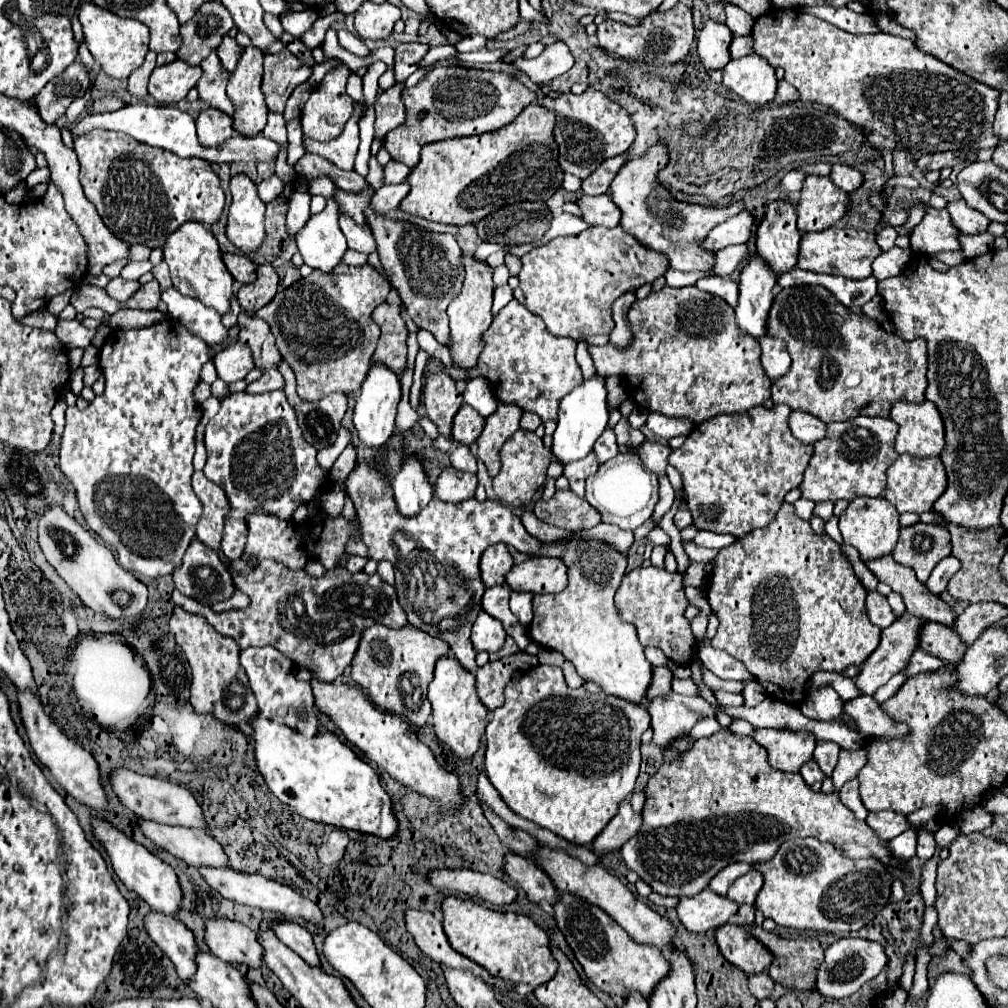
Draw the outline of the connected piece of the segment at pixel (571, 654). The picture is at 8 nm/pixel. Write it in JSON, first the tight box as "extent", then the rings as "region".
{"extent":[522,512,652,704],"region":[[[532,512],[522,514],[522,524],[526,526],[530,536],[546,542],[546,546],[542,548],[542,554],[538,554],[538,556],[564,558],[566,566],[570,566],[570,584],[566,586],[566,590],[562,590],[558,594],[534,596],[534,620],[528,628],[528,634],[532,636],[532,640],[536,644],[550,648],[550,650],[558,650],[560,654],[564,654],[566,660],[570,660],[576,666],[576,672],[584,680],[598,684],[602,688],[602,692],[616,696],[616,698],[622,698],[622,700],[628,700],[632,704],[640,704],[650,688],[650,682],[652,682],[652,664],[644,656],[644,646],[638,640],[636,628],[622,622],[622,618],[618,616],[616,606],[614,606],[614,594],[616,594],[620,580],[626,572],[626,556],[620,552],[614,552],[614,548],[610,548],[610,546],[602,546],[602,542],[584,542],[582,546],[574,546],[574,544],[562,546],[556,540],[570,538],[572,532],[560,530],[552,524],[546,524],[546,522],[538,520]]]}

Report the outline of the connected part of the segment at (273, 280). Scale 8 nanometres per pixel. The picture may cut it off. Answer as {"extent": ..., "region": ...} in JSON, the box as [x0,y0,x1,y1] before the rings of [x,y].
{"extent":[238,264,278,314],"region":[[[262,264],[256,268],[256,280],[250,284],[242,284],[238,290],[238,302],[246,314],[256,314],[262,306],[266,306],[278,288],[278,274],[270,264]]]}

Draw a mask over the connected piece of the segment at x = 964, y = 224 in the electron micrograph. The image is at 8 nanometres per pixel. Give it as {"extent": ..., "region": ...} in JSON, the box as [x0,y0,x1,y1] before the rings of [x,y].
{"extent":[946,200,988,234],"region":[[[956,200],[956,202],[948,202],[946,210],[950,212],[952,224],[956,226],[956,230],[960,230],[962,234],[984,234],[988,228],[988,218],[970,208],[964,200]]]}

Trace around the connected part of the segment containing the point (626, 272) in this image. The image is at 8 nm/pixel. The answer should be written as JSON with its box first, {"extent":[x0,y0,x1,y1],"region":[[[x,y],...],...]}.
{"extent":[518,226,668,340],"region":[[[620,226],[606,230],[606,228],[586,228],[578,236],[564,236],[554,238],[544,246],[538,246],[522,256],[522,270],[518,274],[520,288],[526,296],[526,308],[540,316],[550,332],[556,336],[566,336],[572,340],[588,340],[592,336],[610,334],[614,328],[610,306],[612,302],[628,292],[636,290],[638,286],[646,282],[654,282],[658,276],[664,276],[668,270],[666,258],[662,254],[654,254],[652,250],[646,250],[636,238],[622,232]]]}

